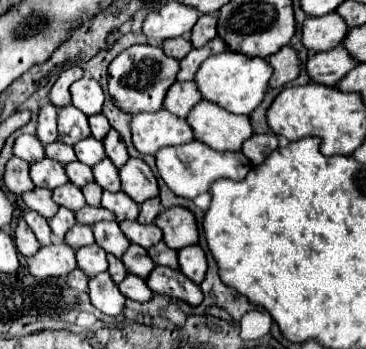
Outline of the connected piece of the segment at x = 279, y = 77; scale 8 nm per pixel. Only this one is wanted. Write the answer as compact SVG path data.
M291 46L281 48L281 52L269 56L267 62L273 68L273 80L269 80L269 88L281 88L291 80L295 80L299 74L297 52Z

